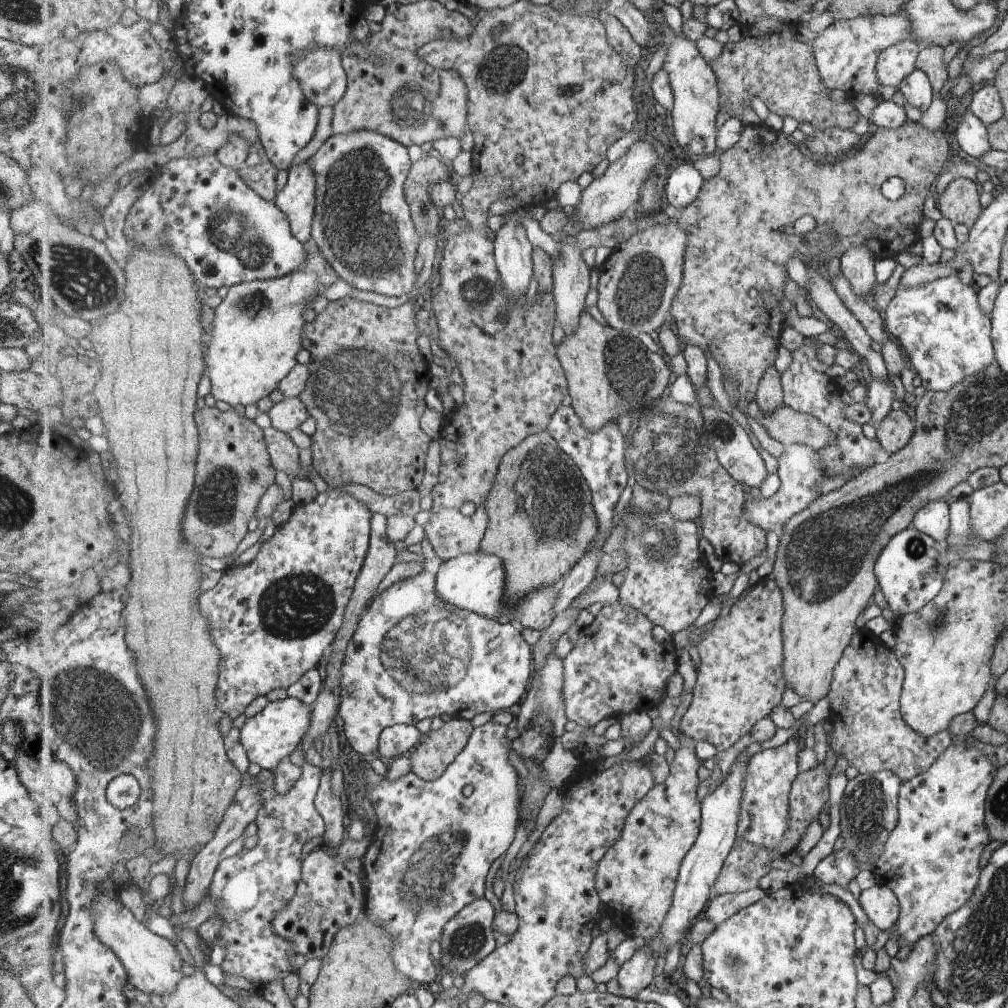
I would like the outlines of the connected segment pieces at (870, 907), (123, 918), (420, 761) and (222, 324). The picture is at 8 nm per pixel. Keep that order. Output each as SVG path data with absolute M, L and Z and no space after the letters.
M881 880L868 890L859 892L860 904L867 917L880 931L890 932L897 920L897 900Z
M102 893L93 900L93 914L96 918L97 938L117 954L128 972L128 982L134 989L146 995L156 994L161 998L177 989L177 984L185 978L185 974L183 960L175 945L167 938L151 932L145 925L145 919L133 913L120 899L110 898Z
M452 718L439 730L429 732L410 757L412 772L427 781L442 778L468 746L473 732L473 724L461 718Z
M316 247L309 250L309 262L303 270L293 272L287 277L269 281L254 281L233 286L227 296L215 310L213 316L213 334L207 339L207 350L204 350L205 371L209 377L210 394L215 401L227 403L231 408L237 404L246 407L257 404L278 390L279 382L287 378L289 372L297 366L297 354L304 348L305 324L303 312L309 309L325 288L333 286L337 277L327 258L323 258L321 250Z

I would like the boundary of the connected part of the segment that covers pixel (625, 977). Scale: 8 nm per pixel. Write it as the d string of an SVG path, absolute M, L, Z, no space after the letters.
M643 945L620 968L617 980L619 996L632 998L643 988L647 988L655 978L657 958L651 954L649 946Z

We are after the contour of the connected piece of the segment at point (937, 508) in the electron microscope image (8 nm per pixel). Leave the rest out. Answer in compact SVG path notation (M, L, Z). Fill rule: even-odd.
M940 499L937 502L929 502L928 505L921 506L913 518L911 527L928 535L931 539L935 539L936 542L945 541L949 529L945 500Z

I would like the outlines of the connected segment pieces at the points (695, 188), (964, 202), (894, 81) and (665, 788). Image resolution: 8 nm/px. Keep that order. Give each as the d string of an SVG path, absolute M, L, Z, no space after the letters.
M678 163L665 178L666 198L673 207L684 210L700 196L705 184L705 178L693 163Z
M957 178L947 184L943 194L936 196L936 208L943 219L949 220L953 226L963 224L969 228L979 217L979 192L971 180Z
M901 40L886 49L877 62L881 86L898 86L916 69L919 47L913 40Z
M682 732L678 737L681 740L681 748L675 751L669 776L662 784L653 786L649 794L633 808L628 822L625 822L624 834L600 863L597 872L596 888L602 901L611 904L617 912L625 915L636 934L649 938L660 933L667 914L672 910L681 866L689 850L696 845L702 826L702 801L697 798L697 790L701 784L699 768L702 762L699 762L696 754L696 741Z

